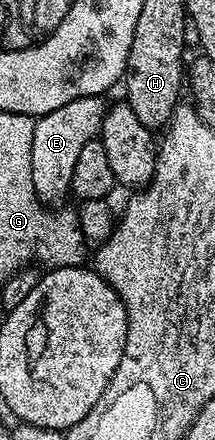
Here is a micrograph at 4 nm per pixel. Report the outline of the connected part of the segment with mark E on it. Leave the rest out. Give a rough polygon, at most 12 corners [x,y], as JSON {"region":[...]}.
{"region":[[103,95],[37,119],[31,175],[42,202],[69,195],[83,145],[99,137]]}

